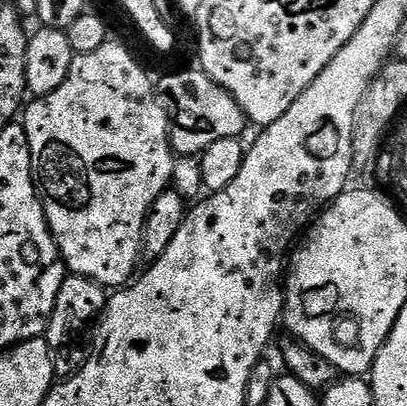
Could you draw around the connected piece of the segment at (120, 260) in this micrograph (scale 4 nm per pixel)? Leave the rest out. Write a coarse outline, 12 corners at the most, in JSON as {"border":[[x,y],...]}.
{"border":[[122,45],[23,109],[71,275],[137,275],[173,183],[168,109]]}

